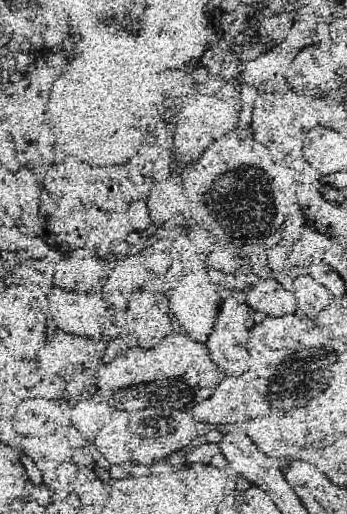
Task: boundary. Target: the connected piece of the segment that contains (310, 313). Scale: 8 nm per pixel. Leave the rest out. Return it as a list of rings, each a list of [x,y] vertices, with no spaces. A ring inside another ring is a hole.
[[[298,276],[296,284],[294,284],[294,300],[296,300],[296,308],[298,312],[306,314],[306,318],[316,318],[322,308],[328,302],[328,294],[324,288],[320,288],[312,276]]]

